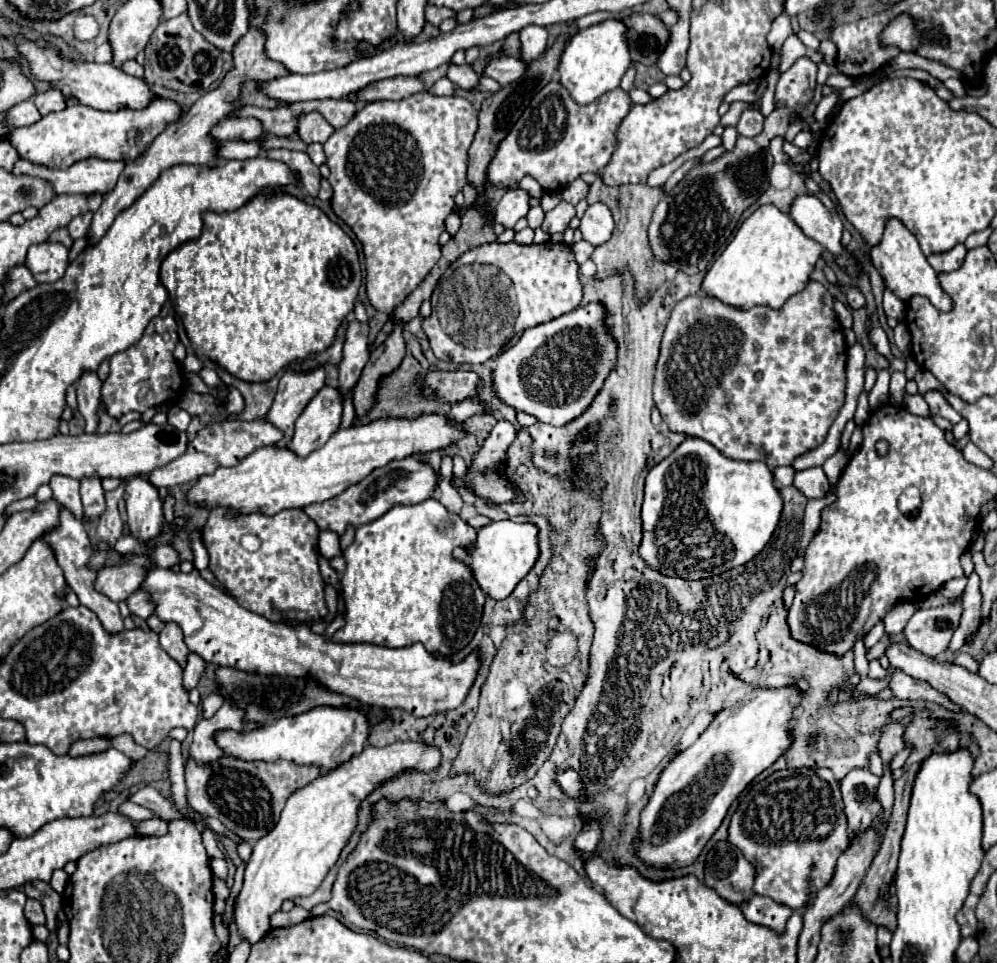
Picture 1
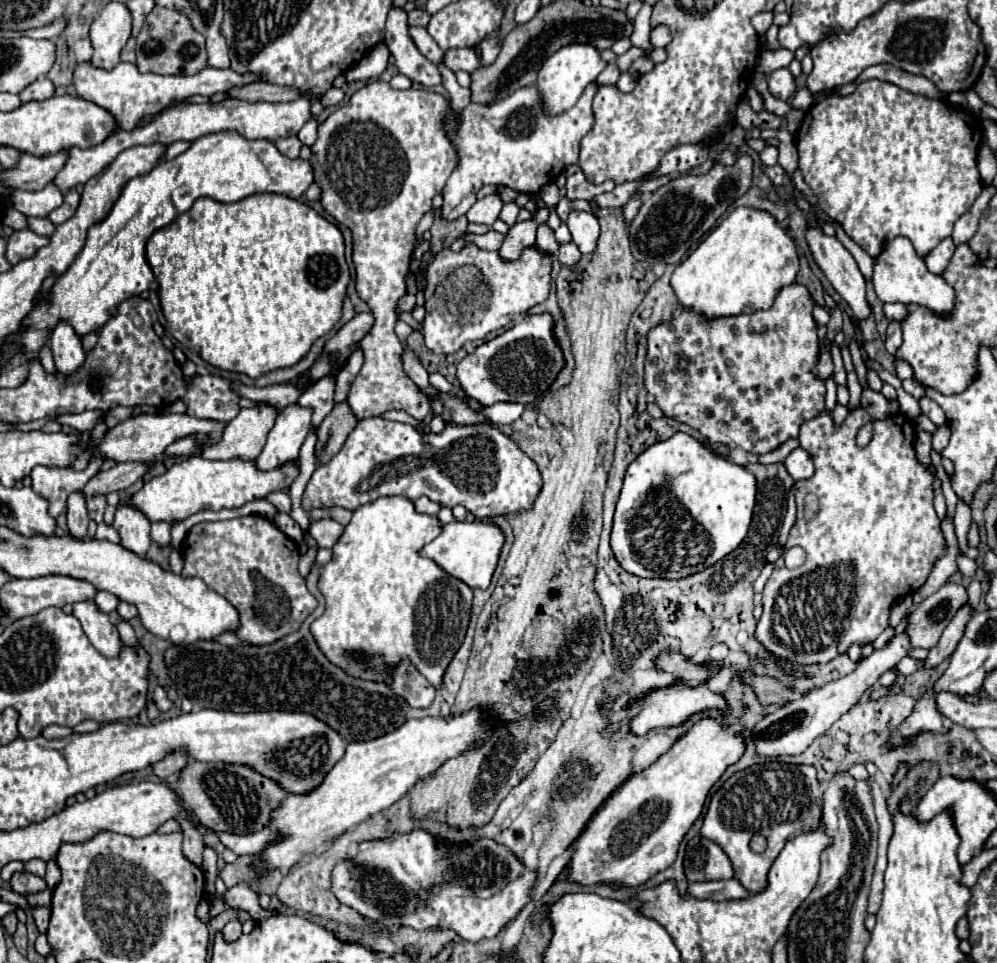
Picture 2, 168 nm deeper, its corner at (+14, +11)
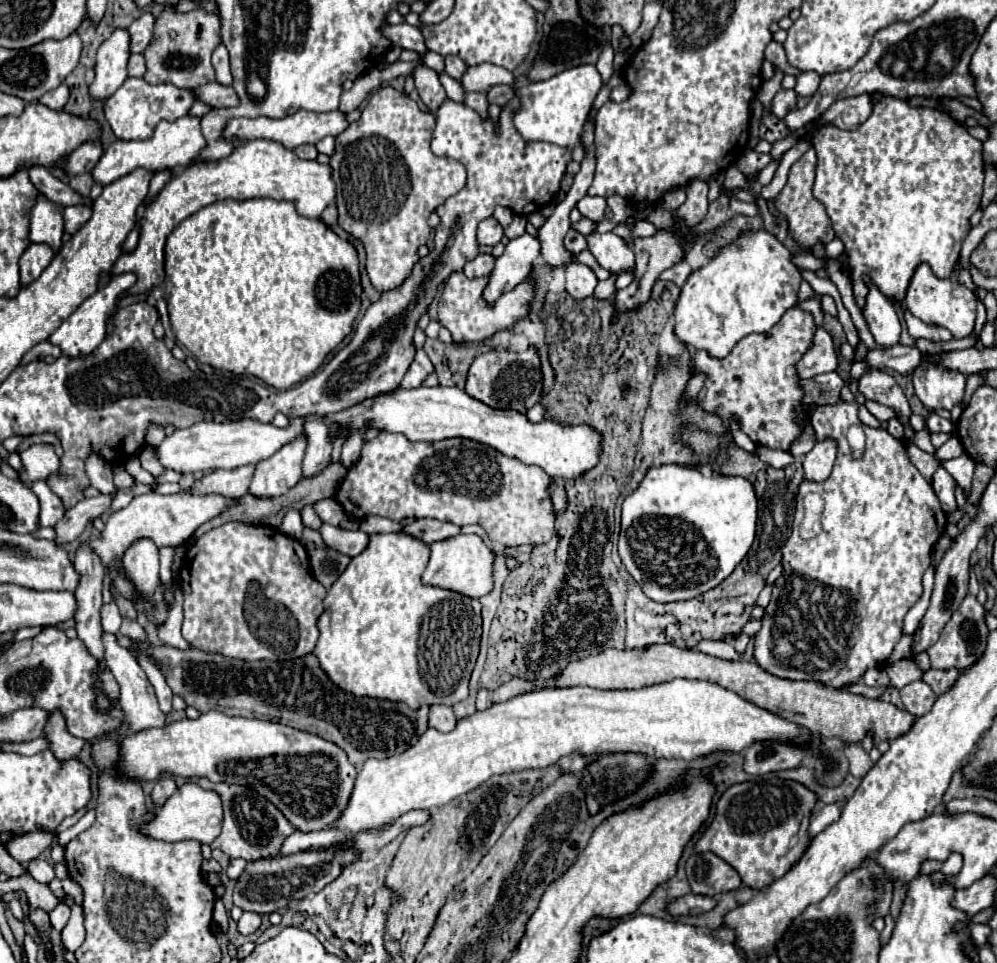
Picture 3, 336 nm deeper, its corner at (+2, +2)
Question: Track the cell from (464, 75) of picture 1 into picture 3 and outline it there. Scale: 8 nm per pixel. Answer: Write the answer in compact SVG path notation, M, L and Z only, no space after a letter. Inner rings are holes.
M402 22L402 24L386 24L386 26L382 26L380 28L380 32L392 42L392 44L396 44L396 46L400 46L400 48L404 48L404 50L416 50L416 52L420 52L420 54L424 54L426 52L426 44L424 44L424 40L422 40L422 32L420 32L420 28L416 28L416 26L410 26L410 24L406 24L406 22Z

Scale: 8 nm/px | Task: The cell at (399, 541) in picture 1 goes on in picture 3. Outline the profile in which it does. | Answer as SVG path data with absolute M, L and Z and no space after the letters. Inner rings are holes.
M398 532L374 534L370 536L368 548L350 560L348 568L328 590L324 612L318 618L320 636L314 654L318 656L320 668L340 690L360 698L404 702L412 710L418 710L424 704L454 706L468 698L468 680L478 658L482 634L482 606L478 600L458 592L424 586L420 576L428 564L428 554L428 544L422 544L422 540L414 540L412 536Z

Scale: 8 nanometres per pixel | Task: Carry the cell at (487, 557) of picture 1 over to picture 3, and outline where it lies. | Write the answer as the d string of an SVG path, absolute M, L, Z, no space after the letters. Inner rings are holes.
M458 534L430 544L430 562L422 574L422 584L454 590L462 596L480 598L492 590L494 554L476 534Z

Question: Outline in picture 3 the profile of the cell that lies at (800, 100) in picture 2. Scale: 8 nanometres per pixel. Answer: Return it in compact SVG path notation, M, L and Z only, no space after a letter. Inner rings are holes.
M772 161L768 164L768 166L760 171L757 180L761 185L765 186L771 182L778 164L779 162Z

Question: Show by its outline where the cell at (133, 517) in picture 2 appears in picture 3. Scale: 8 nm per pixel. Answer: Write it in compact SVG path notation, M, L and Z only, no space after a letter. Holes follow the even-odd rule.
M138 540L134 542L124 558L122 558L122 568L124 568L124 576L132 582L134 586L134 592L140 596L140 598L150 598L154 594L154 590L158 588L158 548L152 540Z

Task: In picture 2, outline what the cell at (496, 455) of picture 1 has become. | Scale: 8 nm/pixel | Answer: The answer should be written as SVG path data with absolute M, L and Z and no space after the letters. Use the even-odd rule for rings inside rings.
M370 417L358 421L340 453L316 467L302 495L302 507L310 511L338 505L354 511L384 495L406 495L412 501L426 495L444 507L464 505L476 519L488 519L530 507L540 485L536 463L488 421L446 425L442 435L422 435L408 423Z

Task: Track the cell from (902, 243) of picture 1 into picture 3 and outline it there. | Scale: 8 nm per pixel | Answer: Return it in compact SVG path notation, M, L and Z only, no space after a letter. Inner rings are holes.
M920 264L914 272L914 278L908 286L906 300L904 300L908 312L922 320L928 326L942 326L952 332L954 338L966 338L974 332L974 320L976 320L976 296L966 286L958 284L956 278L950 280L938 280L928 264Z

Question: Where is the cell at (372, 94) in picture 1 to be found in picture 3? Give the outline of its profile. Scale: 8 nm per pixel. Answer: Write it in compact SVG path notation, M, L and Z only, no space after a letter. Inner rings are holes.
M218 82L198 86L198 88L190 90L190 92L192 92L192 96L196 96L198 100L202 100L204 104L208 104L212 108L226 108L226 106L238 104L238 96L236 96L234 88L218 84Z

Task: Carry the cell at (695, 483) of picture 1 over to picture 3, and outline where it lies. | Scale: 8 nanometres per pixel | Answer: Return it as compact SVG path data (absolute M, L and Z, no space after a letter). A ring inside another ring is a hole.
M666 464L650 468L640 486L624 500L618 554L626 572L648 598L664 604L690 600L716 588L734 572L754 542L756 520L758 502L748 480L738 476L702 474L690 466Z

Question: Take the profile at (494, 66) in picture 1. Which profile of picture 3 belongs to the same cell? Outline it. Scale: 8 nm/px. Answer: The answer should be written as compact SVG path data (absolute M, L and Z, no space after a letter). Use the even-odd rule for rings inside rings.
M446 56L444 58L444 70L446 70L446 74L452 76L452 78L456 78L456 80L460 80L460 76L464 74L466 68L468 66L462 64L462 60L458 60L458 56Z

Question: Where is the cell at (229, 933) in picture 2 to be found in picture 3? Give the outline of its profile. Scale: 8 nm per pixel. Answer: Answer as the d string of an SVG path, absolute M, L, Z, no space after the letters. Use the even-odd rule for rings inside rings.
M242 912L242 916L237 922L237 929L242 935L248 936L260 928L261 922L260 914L256 914L256 912Z

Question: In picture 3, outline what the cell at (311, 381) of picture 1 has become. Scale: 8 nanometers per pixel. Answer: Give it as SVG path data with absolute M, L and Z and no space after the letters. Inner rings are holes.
M252 464L234 468L234 470L214 470L212 474L196 480L188 490L194 496L222 494L226 498L238 498L238 496L244 496L248 492L252 472L254 472Z

